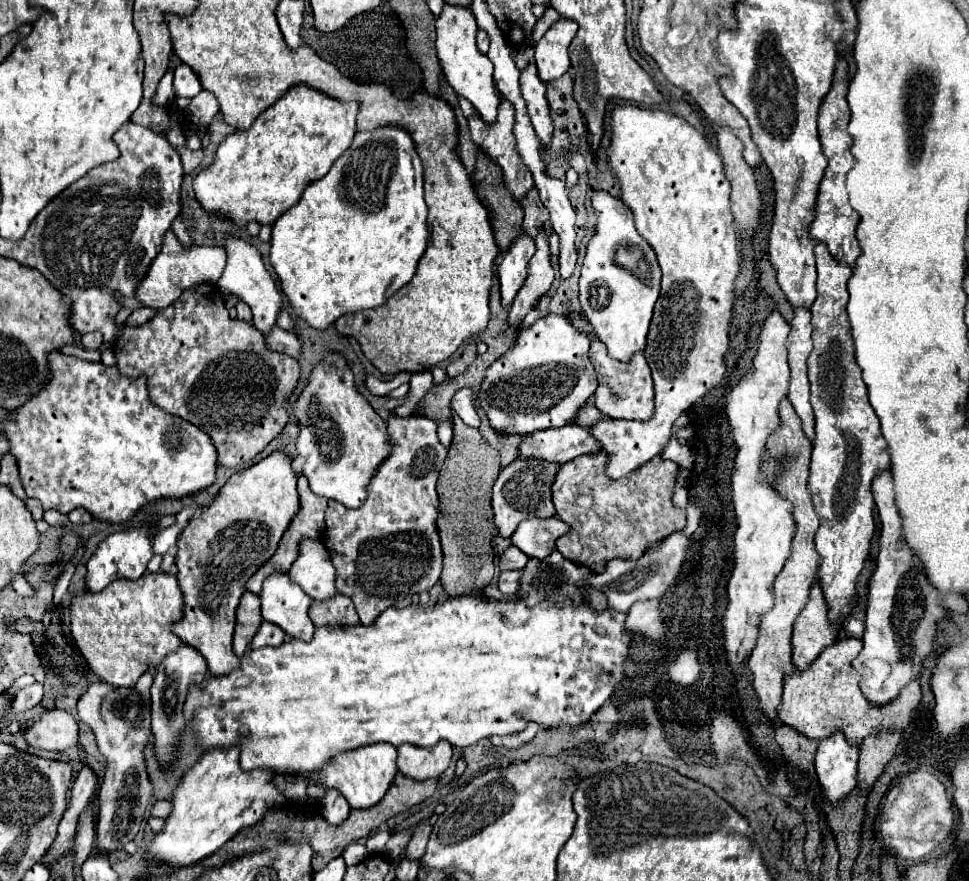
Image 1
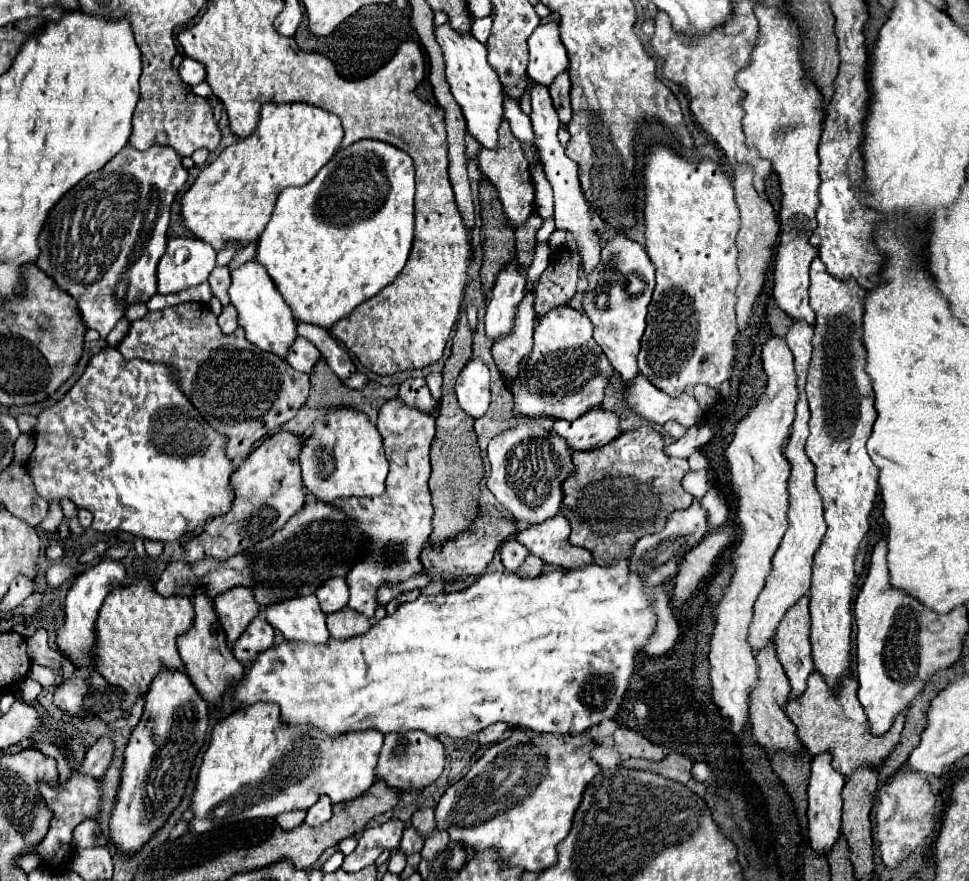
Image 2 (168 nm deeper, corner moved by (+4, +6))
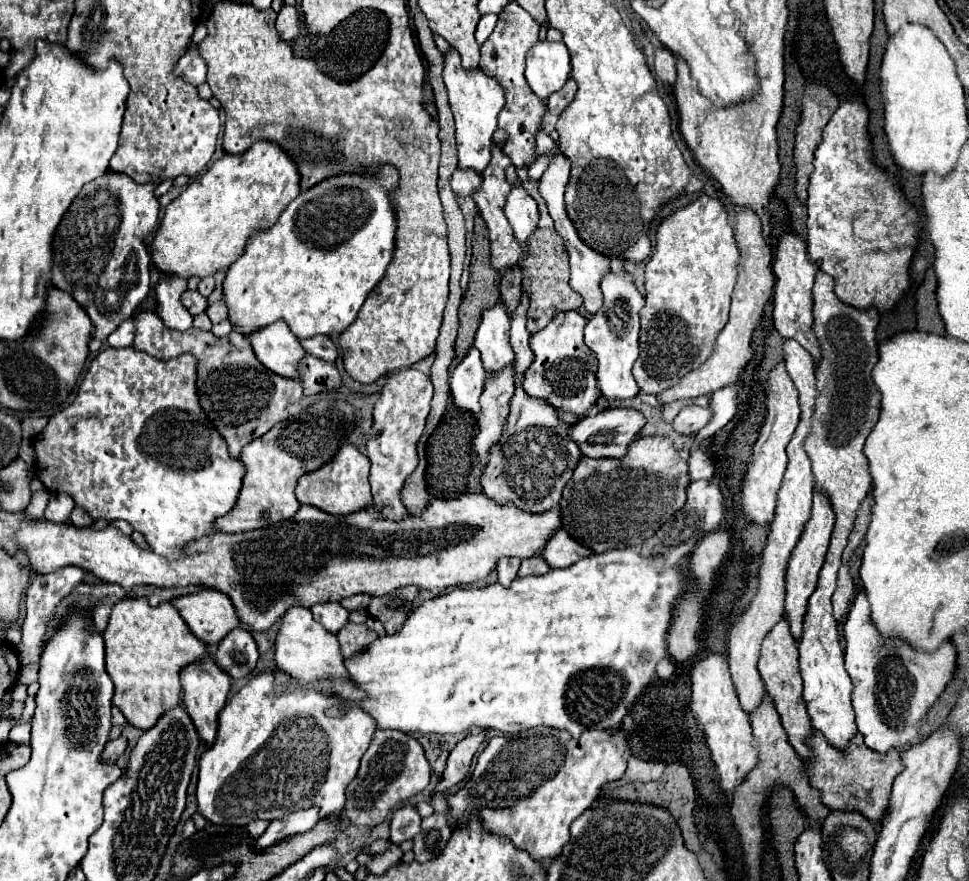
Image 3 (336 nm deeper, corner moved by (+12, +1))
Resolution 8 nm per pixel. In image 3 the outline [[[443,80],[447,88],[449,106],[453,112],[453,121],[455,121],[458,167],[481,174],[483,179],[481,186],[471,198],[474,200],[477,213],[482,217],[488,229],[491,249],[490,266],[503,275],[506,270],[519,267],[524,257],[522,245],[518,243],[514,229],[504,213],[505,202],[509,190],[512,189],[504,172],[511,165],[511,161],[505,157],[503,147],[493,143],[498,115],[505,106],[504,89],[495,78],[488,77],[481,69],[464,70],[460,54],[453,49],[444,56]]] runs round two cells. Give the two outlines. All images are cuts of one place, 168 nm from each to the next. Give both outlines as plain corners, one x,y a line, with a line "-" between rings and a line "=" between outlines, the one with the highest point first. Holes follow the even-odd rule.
453,49
444,56
443,80
455,121
458,167
482,174
492,158
493,134
497,129
498,115
505,106
504,89
481,69
464,70
460,54
=
493,145
491,155
492,158
490,163
488,163
488,167
481,174
483,179
481,186
479,186
479,189
474,192
471,198
474,200
477,213
482,217
488,229
489,246
491,249
490,266
492,266
492,269
498,271
500,275
503,275
506,270
519,267
524,257
524,251
522,245
518,243
514,229
512,229
504,213
505,202
508,198
509,190
512,189
512,186
506,180
504,172
511,165
511,161
505,157
503,147
500,145

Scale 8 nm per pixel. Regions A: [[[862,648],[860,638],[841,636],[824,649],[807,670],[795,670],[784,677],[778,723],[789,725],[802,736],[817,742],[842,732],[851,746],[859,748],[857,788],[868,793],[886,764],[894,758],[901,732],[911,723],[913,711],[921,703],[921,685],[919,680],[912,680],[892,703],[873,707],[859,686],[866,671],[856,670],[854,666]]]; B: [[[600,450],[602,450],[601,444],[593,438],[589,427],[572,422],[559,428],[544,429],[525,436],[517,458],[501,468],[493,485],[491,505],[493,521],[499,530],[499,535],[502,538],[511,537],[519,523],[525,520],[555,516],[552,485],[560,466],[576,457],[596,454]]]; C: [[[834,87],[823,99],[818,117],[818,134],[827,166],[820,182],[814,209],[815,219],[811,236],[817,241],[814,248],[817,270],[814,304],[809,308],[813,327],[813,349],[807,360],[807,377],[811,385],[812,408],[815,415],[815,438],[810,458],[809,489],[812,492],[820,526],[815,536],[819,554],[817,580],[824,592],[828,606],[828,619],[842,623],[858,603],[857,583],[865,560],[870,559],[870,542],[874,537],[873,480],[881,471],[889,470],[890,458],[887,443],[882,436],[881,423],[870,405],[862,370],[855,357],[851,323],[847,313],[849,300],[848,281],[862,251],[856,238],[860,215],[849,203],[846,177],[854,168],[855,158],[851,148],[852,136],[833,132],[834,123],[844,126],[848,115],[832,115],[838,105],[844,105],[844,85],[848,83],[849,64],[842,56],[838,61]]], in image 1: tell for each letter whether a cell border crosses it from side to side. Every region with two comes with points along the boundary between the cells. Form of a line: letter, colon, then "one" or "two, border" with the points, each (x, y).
A: two, border (900, 732), (896, 730), (883, 731), (876, 735), (867, 736), (858, 747)
B: two, border (517, 458), (541, 458), (544, 461), (558, 462), (561, 465)
C: two, border (817, 242), (821, 241), (835, 258), (852, 268)

